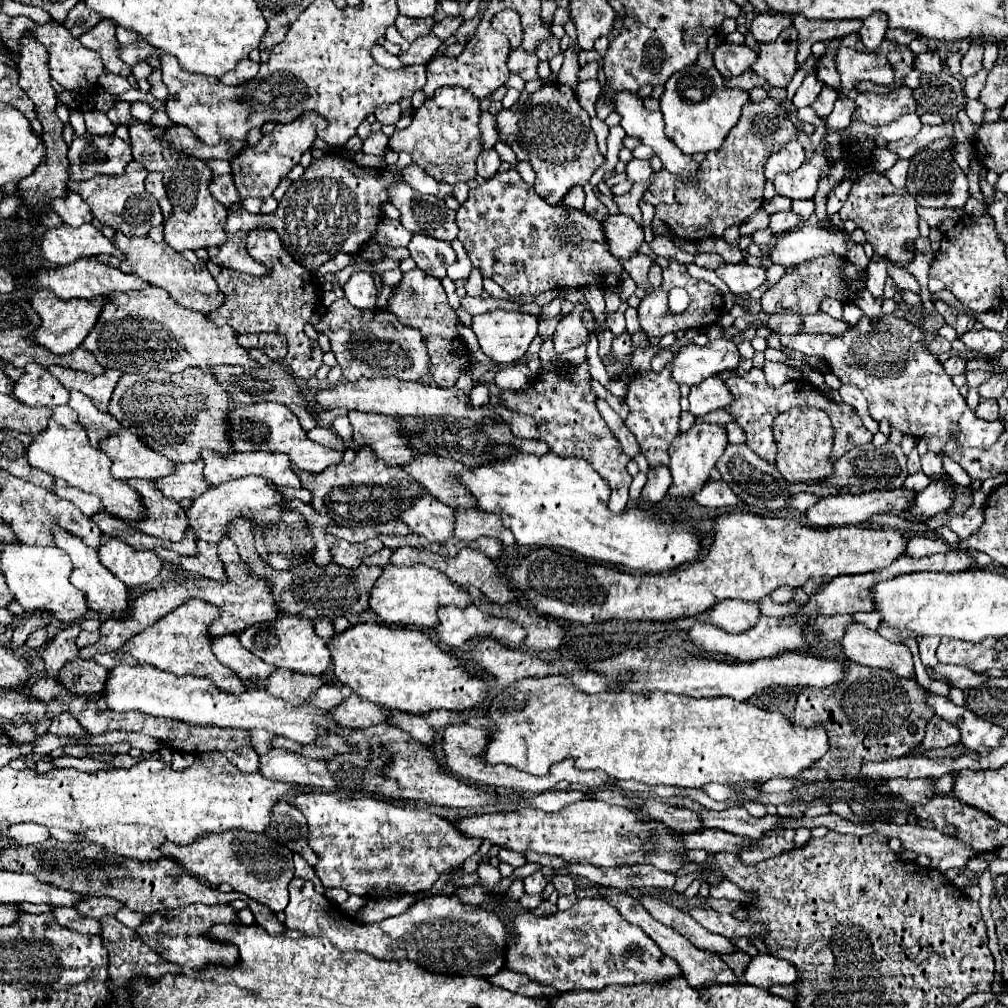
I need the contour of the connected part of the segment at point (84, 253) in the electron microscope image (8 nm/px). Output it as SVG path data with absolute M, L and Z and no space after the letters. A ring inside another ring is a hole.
M63 222L49 228L41 236L41 252L51 264L57 266L71 264L77 258L91 258L95 254L111 254L123 258L123 254L113 246L113 242L105 238L93 224L71 228Z

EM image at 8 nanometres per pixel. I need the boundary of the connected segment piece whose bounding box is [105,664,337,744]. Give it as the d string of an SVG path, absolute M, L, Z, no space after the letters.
M151 664L137 666L115 666L109 672L109 680L105 686L107 708L115 712L139 710L151 716L171 718L187 724L213 724L213 726L229 726L229 728L263 728L277 736L291 738L301 744L311 744L317 736L317 728L325 728L329 732L335 730L335 722L325 716L323 710L301 704L291 706L281 698L273 698L263 690L245 690L243 694L229 694L211 684L209 678L203 676L175 676L171 672L163 672L161 668L153 668Z

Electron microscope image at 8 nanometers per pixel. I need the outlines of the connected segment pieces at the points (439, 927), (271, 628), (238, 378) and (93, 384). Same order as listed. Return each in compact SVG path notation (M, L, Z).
M293 878L289 884L289 906L285 908L285 926L291 930L299 930L305 936L325 936L341 952L359 950L379 960L395 960L395 962L411 960L419 964L423 970L445 974L445 976L483 976L485 978L485 976L497 974L503 968L505 932L503 932L501 920L493 914L473 908L471 904L461 904L457 898L449 898L449 896L423 898L399 916L391 916L373 924L361 924L361 922L353 922L347 914L341 914L341 910L333 910L331 902L313 890L311 882Z
M281 616L273 622L253 624L239 634L239 640L257 658L261 658L269 664L275 664L277 668L287 668L287 670L301 672L301 674L319 676L331 664L331 656L329 656L325 640L315 634L313 622L307 618L301 618L301 616Z
M249 352L251 358L255 360L255 368L243 368L243 366L215 366L209 368L209 372L215 376L215 382L229 392L231 400L253 404L253 402L279 402L285 404L301 422L303 430L311 430L315 426L315 420L311 418L311 412L305 408L305 398L299 394L299 388L295 380L289 376L287 370L283 370L283 364L277 360L269 360L261 356L261 352Z
M51 366L47 368L65 388L75 388L79 392L83 392L85 396L89 396L93 400L93 404L105 412L109 398L117 386L117 380L121 376L121 372L115 370L105 370L99 376L87 374L87 372L77 372L71 368L63 368L63 366Z

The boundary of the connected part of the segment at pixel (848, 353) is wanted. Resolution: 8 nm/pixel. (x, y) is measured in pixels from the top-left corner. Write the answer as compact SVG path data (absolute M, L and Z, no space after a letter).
M893 314L883 316L875 322L861 318L861 322L857 326L853 326L845 336L837 338L837 336L829 336L829 334L791 334L791 336L781 336L781 344L793 350L803 352L805 356L817 356L823 362L827 362L829 370L841 380L841 382L849 382L849 384L857 384L869 404L869 414L873 420L881 422L881 420L889 420L891 426L895 426L897 430L901 430L903 434L915 436L915 438L929 438L929 450L939 454L945 446L945 442L951 438L951 422L959 422L961 432L957 434L961 446L975 446L975 448L991 448L991 444L995 444L995 440L1003 434L1003 422L995 420L995 422L985 422L979 420L965 404L965 398L959 394L957 386L953 384L953 380L945 374L941 362L927 352L927 346L921 344L923 340L923 332L919 328L915 328L911 322L907 322L905 318L895 318Z

